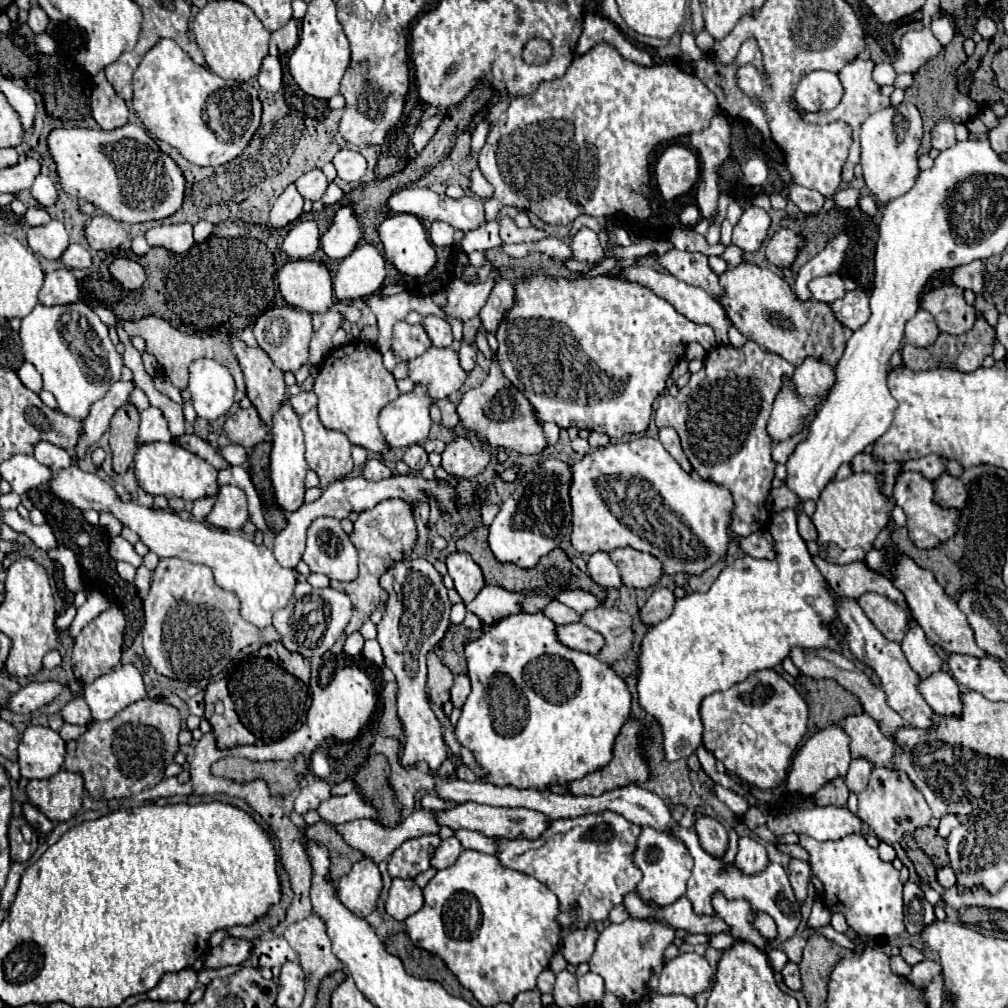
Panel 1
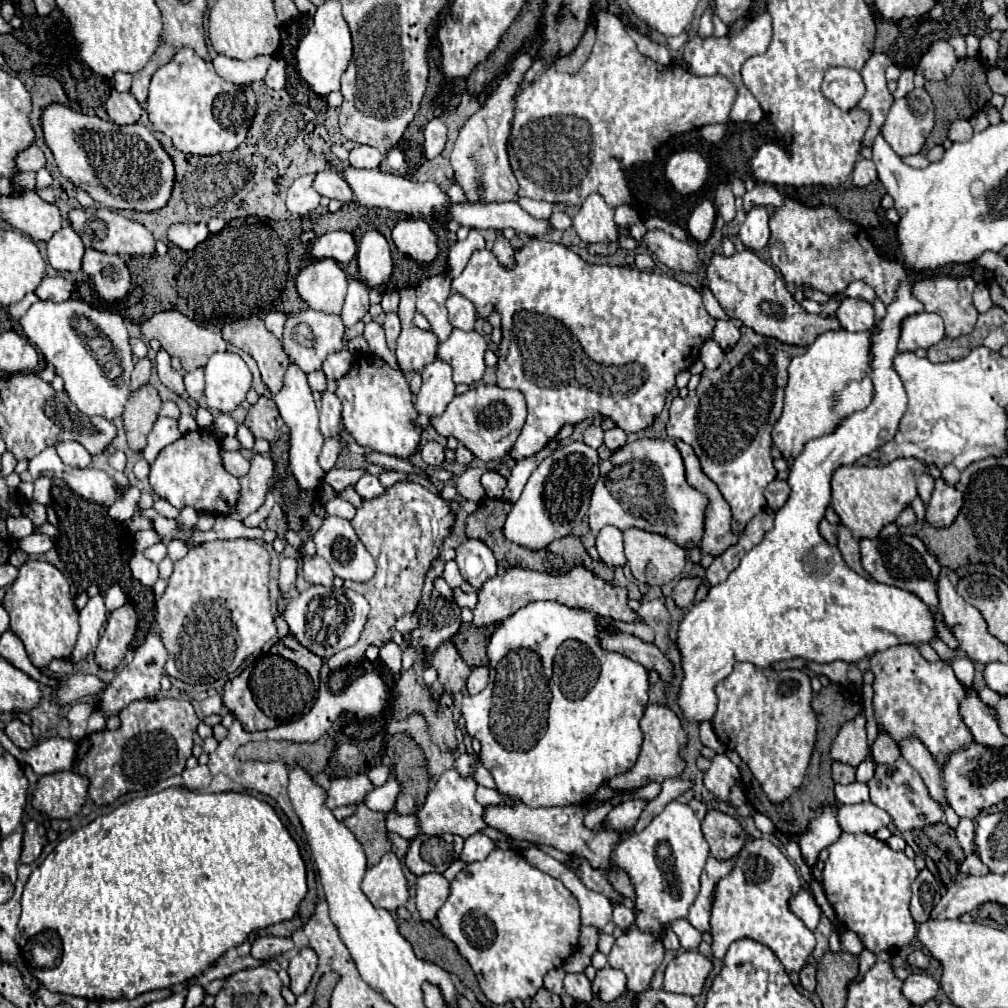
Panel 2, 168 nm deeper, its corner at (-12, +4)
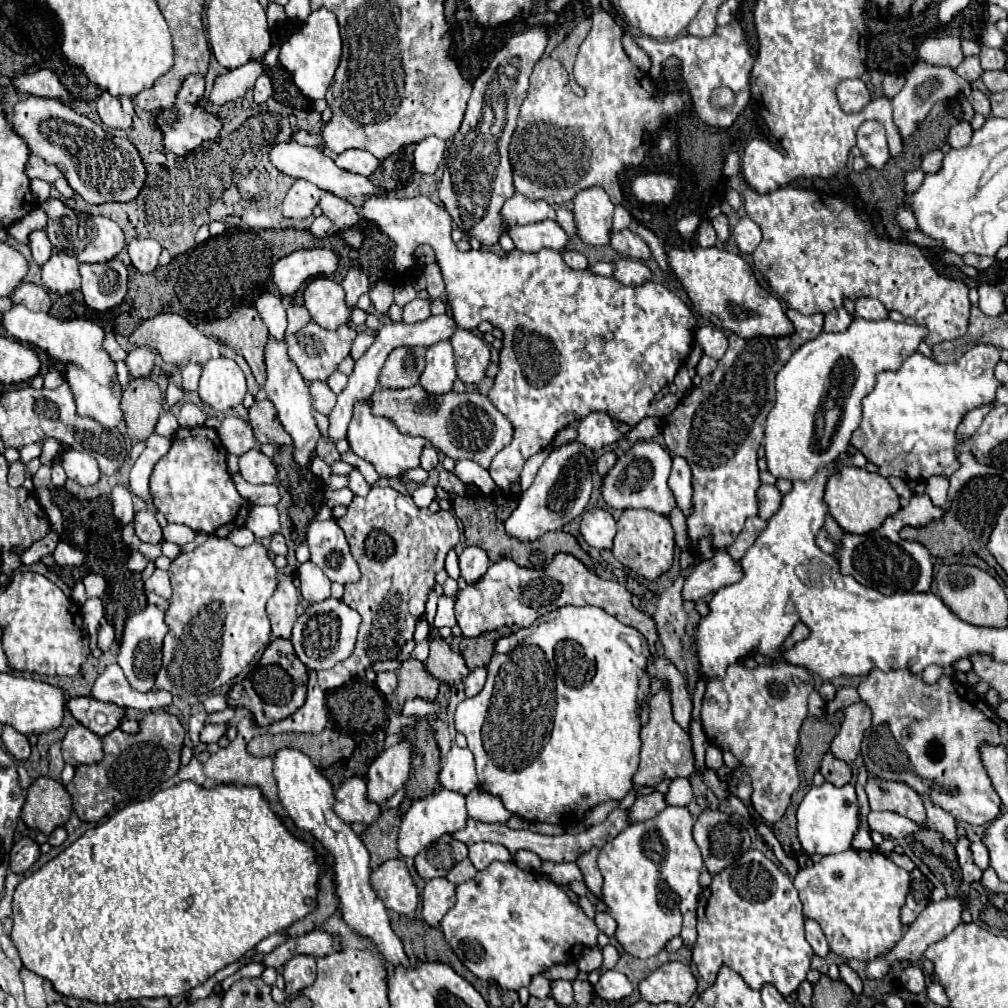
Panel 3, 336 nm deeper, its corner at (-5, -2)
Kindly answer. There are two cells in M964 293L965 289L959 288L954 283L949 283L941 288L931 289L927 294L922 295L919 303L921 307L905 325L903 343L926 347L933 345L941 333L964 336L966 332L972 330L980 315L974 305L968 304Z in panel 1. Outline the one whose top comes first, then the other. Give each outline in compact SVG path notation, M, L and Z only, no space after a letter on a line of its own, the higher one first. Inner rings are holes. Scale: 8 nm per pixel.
M949 283L922 295L919 305L932 314L940 333L964 336L975 326L979 313L964 298L965 289Z
M920 307L916 315L905 325L903 343L919 347L930 346L939 334L941 334L940 329L932 314Z

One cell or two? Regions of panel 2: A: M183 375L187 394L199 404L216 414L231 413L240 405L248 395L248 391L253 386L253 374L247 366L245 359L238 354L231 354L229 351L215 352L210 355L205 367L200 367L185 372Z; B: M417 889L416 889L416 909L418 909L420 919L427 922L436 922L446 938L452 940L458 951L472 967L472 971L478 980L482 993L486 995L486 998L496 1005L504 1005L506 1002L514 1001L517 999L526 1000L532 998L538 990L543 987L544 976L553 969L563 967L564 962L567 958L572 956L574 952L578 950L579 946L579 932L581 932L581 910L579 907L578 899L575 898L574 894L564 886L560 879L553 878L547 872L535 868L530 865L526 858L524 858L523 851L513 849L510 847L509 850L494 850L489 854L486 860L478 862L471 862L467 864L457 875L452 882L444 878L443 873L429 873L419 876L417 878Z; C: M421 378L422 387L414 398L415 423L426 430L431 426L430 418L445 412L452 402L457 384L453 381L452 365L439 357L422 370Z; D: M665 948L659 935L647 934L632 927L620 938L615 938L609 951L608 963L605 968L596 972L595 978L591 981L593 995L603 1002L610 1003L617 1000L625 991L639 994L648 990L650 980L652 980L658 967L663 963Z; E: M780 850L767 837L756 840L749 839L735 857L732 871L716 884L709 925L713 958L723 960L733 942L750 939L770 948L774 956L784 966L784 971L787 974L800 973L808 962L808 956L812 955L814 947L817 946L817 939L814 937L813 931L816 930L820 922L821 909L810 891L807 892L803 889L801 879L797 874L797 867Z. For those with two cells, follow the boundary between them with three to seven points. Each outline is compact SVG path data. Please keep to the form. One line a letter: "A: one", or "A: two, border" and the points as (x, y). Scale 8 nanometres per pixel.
A: two, border (204, 367), (204, 384), (203, 401)
B: two, border (450, 882), (449, 894), (437, 910), (436, 921)
C: one
D: two, border (609, 965), (618, 968), (624, 974), (627, 990)
E: two, border (803, 889), (796, 893), (788, 903), (791, 911), (809, 929), (813, 930)

